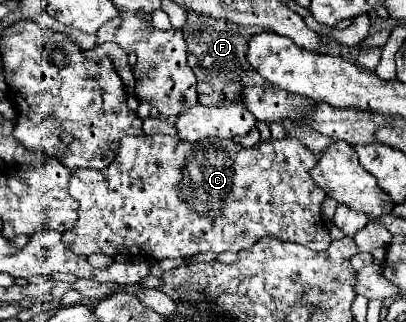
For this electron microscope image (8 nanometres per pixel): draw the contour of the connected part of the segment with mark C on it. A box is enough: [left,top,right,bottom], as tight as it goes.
[62,135,330,261]

